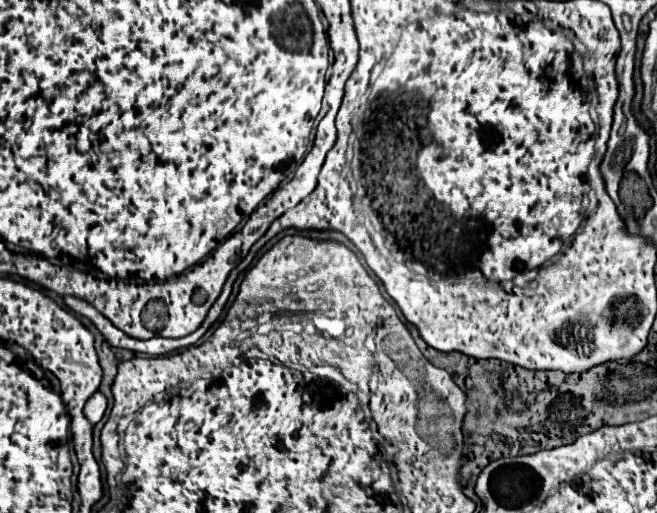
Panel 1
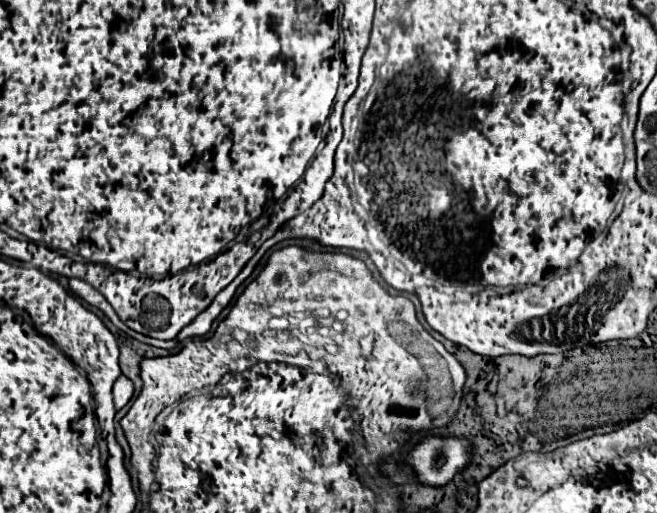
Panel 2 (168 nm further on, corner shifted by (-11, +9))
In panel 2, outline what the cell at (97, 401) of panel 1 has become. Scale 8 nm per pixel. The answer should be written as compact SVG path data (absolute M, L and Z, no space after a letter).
M121 375L121 377L115 381L115 385L113 385L113 401L115 401L115 409L119 411L119 409L131 399L131 395L133 395L133 383L131 383L125 375Z

